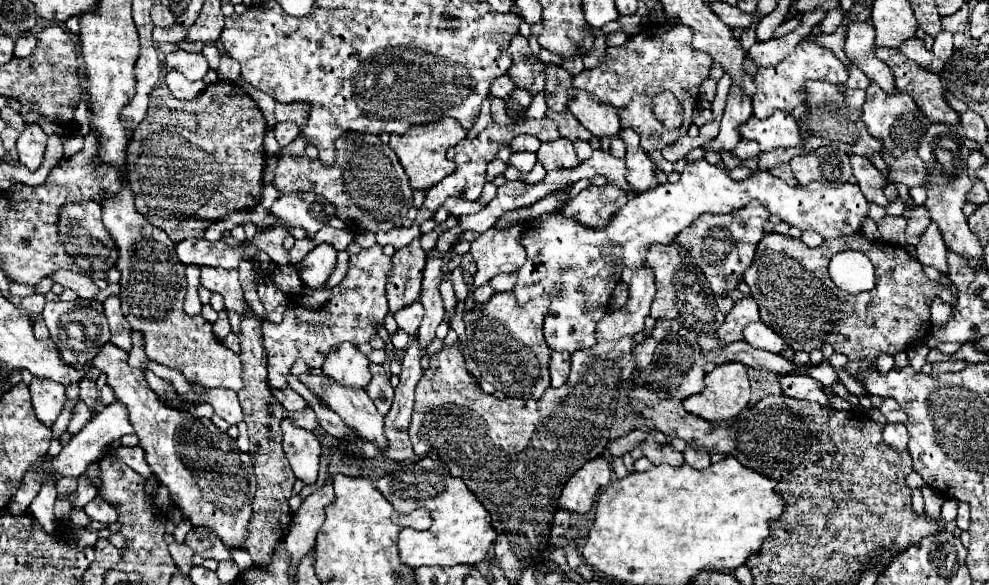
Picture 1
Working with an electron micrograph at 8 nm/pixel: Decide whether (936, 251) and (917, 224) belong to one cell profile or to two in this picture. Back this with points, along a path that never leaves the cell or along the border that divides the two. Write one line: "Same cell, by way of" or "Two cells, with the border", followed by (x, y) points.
Two cells, with the border (915, 246), (917, 246), (917, 243), (919, 243), (919, 241), (921, 240), (923, 233), (927, 230), (927, 227), (932, 222)

